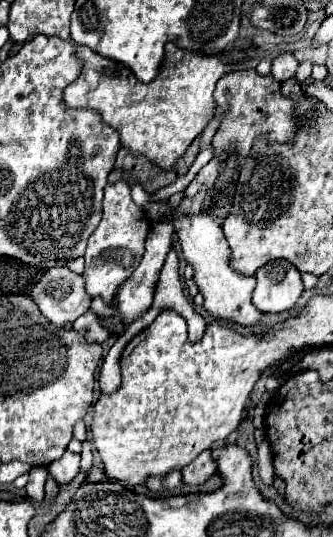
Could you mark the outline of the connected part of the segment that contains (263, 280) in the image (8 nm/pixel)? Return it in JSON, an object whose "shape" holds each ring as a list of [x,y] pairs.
{"shape":[[[285,259],[271,261],[255,273],[257,285],[253,291],[253,305],[261,313],[291,311],[303,293],[299,271]]]}

